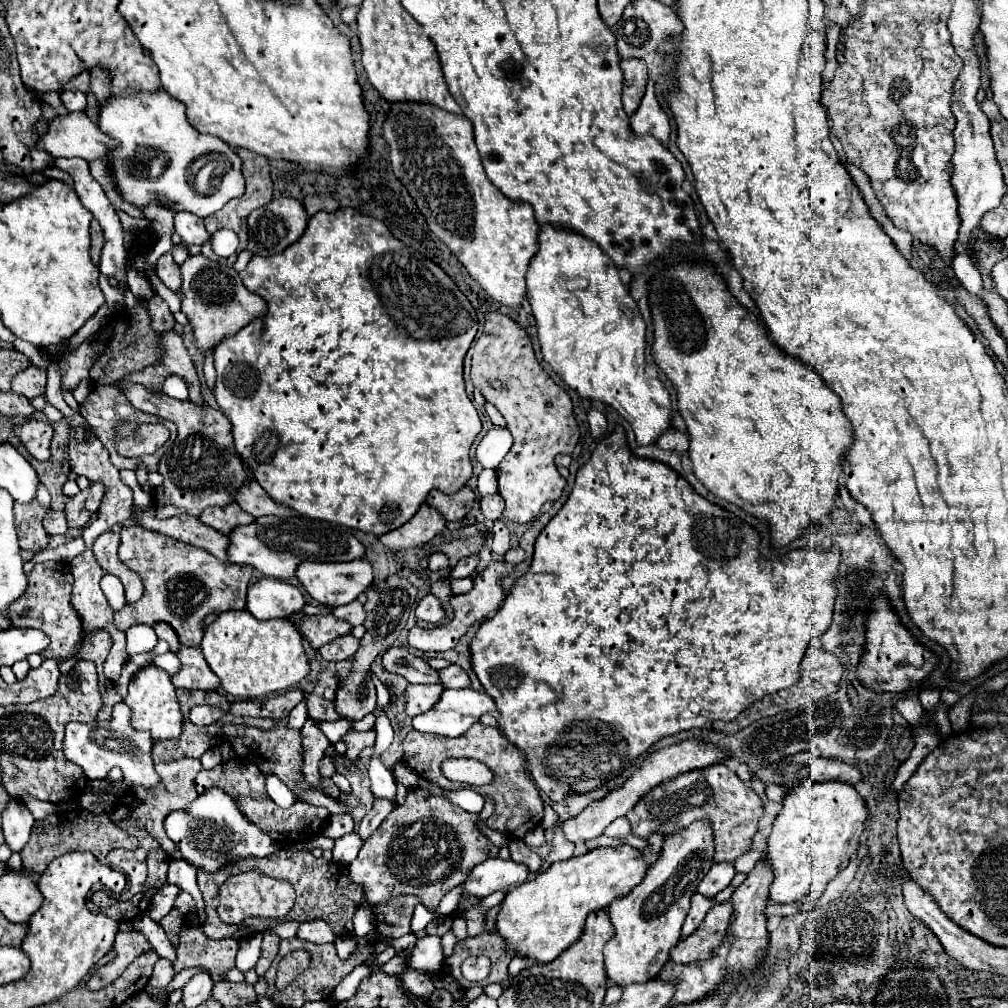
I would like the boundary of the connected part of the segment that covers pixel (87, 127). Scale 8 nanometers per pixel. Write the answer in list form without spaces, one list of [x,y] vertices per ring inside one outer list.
[[[70,112],[66,116],[56,116],[50,122],[46,136],[38,142],[54,158],[78,156],[86,162],[96,158],[106,158],[118,142],[106,136],[84,112]]]

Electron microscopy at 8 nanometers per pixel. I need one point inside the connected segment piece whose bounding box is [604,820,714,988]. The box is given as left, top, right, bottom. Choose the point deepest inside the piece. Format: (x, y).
(647, 922)

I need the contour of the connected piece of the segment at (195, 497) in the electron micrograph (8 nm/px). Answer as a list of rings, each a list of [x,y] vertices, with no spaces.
[[[138,384],[126,388],[124,396],[134,408],[156,414],[164,420],[172,420],[178,426],[176,442],[164,452],[160,460],[158,472],[162,474],[164,482],[152,492],[158,518],[170,518],[178,514],[200,516],[208,506],[234,504],[234,496],[248,482],[248,476],[234,448],[230,420],[220,410],[212,406],[196,406],[190,400],[174,400],[164,394],[150,396],[150,392],[138,388]]]

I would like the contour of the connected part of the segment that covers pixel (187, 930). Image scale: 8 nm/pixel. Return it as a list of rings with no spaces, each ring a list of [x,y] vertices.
[[[184,924],[180,932],[180,944],[176,948],[176,964],[174,972],[192,966],[204,966],[210,970],[214,978],[224,974],[226,970],[234,968],[234,958],[238,952],[236,940],[208,940],[202,928],[192,924]]]

